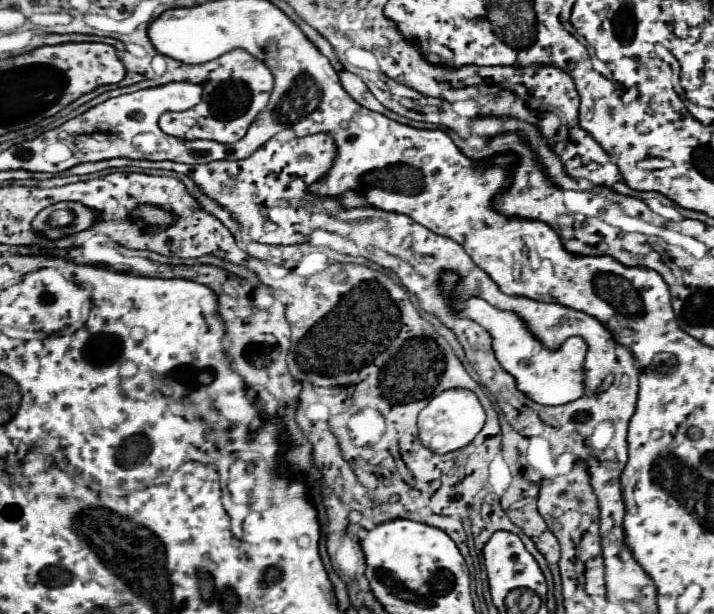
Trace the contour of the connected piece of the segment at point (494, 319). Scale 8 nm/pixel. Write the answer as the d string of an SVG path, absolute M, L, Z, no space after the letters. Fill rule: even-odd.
M470 297L466 301L452 301L452 303L458 307L460 317L474 319L488 333L492 333L492 347L494 347L496 359L501 367L516 379L518 391L522 391L528 399L540 405L564 405L584 394L583 365L586 343L580 337L569 338L558 349L548 350L536 339L536 335L532 335L532 331L528 331L528 325L524 323L524 319L520 319L514 311L500 311L488 305L480 297Z

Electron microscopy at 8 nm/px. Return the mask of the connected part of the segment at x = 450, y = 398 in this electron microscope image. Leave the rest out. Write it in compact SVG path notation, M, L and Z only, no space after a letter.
M464 389L442 391L426 405L426 409L420 411L418 437L424 447L442 455L468 445L480 433L480 429L484 427L484 421L486 421L486 413L472 391L464 391Z

